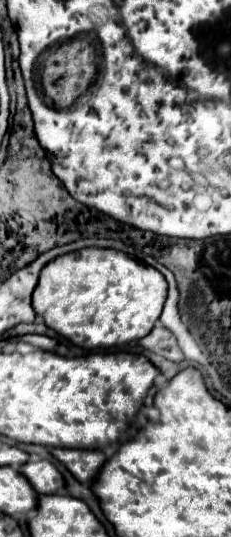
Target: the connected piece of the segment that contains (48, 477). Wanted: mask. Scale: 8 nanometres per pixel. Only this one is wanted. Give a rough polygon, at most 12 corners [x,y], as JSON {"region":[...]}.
{"region":[[28,461],[22,473],[38,493],[64,491],[50,461]]}

